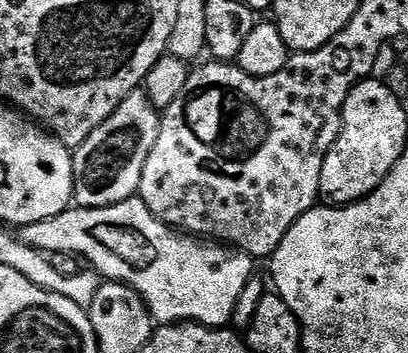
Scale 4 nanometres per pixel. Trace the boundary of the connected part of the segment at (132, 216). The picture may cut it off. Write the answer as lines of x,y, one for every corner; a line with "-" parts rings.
139,197
115,203
109,207
71,206
58,217
46,221
34,221
19,228
18,238
24,246
45,253
62,253
79,257
91,270
105,280
127,283
140,292
148,313
157,324
201,323
203,327
227,328
232,321
234,305
238,296
246,289
246,281
254,274
253,256
227,246
219,241
205,241
203,238
177,231
166,226

